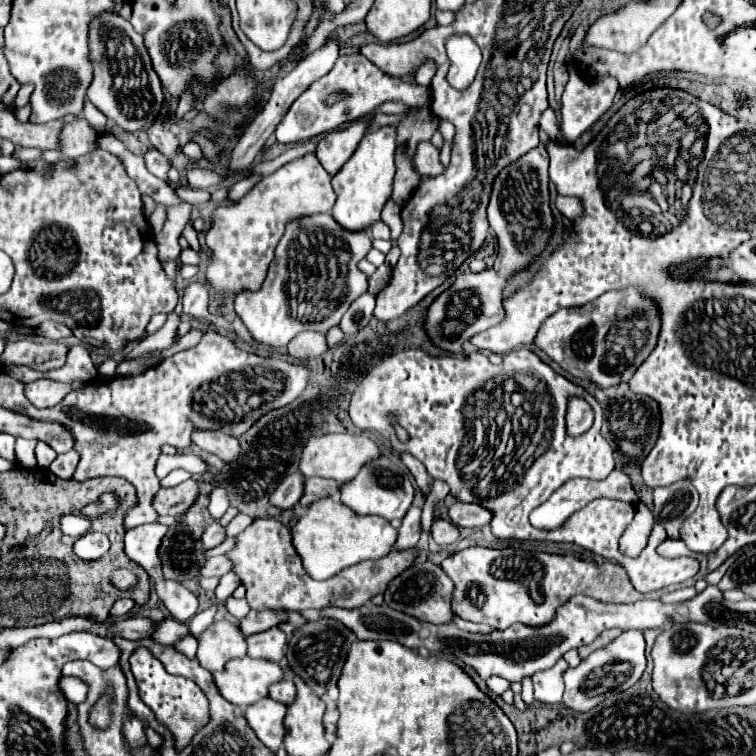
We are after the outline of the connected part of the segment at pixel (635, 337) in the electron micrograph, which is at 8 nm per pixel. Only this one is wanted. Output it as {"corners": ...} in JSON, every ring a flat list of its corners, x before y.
{"corners":[[633,287,603,295,591,305,561,309,547,317,535,335,535,345,573,377,587,379,601,389,629,381,653,351,659,335,657,309]]}

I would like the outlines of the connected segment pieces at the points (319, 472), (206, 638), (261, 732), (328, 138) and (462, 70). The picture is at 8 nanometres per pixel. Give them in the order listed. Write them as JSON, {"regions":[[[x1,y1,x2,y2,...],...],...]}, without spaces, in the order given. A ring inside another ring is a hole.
{"regions":[[[315,435,309,437,303,445,301,451,301,459,299,459,299,471,305,477,327,477,333,479,337,483,345,483,349,479,353,479,353,475,357,475,361,463,367,463,369,459,377,459,381,453,377,449,377,445,363,435]],[[213,621,197,641,197,661,211,673,221,671,229,659,245,657,245,637,229,621]],[[269,697,249,705,247,711,245,711,247,725,255,731,257,739,265,747,269,747,271,751,277,751,283,743,283,733,285,733,283,717,285,717,285,711,287,711,285,705,269,699]],[[359,119,359,121,351,121,345,129,327,133,319,141,315,155,329,175,335,175,343,167,343,163,353,155,355,147,359,145,361,137,365,135,365,131,367,131,367,127,365,127,363,119]],[[456,34,446,42,446,52,450,60,447,81,455,89,465,89,473,83,477,67,481,63,481,51,477,43,467,34]]]}

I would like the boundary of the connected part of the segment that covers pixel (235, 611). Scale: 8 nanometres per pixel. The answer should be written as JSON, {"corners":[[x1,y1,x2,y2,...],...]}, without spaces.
{"corners":[[229,597,229,599,225,601,225,607,227,607,227,611,229,611,233,617,237,617,237,619,243,619,243,617,249,613,249,605,247,605,245,599]]}

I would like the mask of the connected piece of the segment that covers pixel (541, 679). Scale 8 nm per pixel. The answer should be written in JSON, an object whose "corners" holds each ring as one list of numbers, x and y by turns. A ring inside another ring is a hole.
{"corners":[[559,659,551,669,541,671,537,675,533,675,533,687,535,687,535,699,539,703,547,703,547,705,555,705,561,703,563,697,563,673,567,669,567,661]]}

